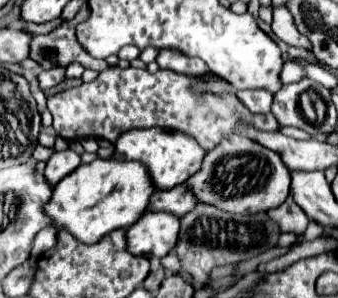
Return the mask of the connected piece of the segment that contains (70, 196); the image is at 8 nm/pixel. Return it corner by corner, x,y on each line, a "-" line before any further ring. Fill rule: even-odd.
97,158
91,164
81,164
53,186
53,194
43,206
43,212
51,218
53,226
67,228
83,244
93,244
111,230
127,228
137,222
137,218
147,210
151,194
153,184
149,182
149,174
145,174
145,166
139,162

